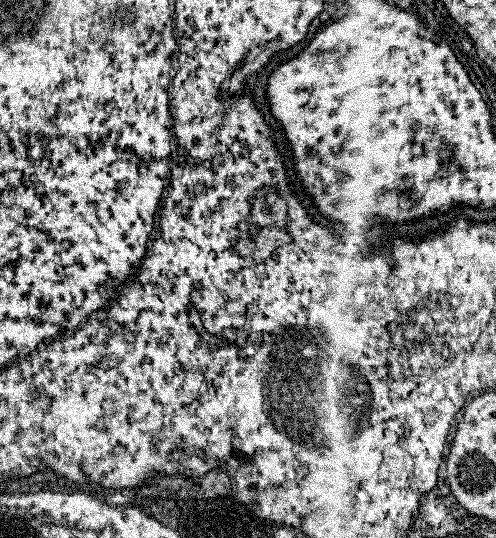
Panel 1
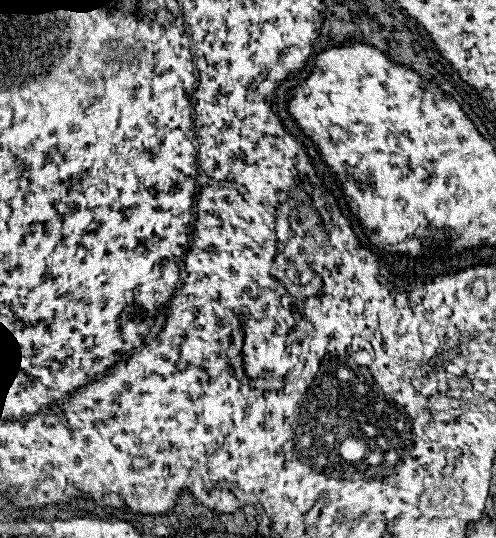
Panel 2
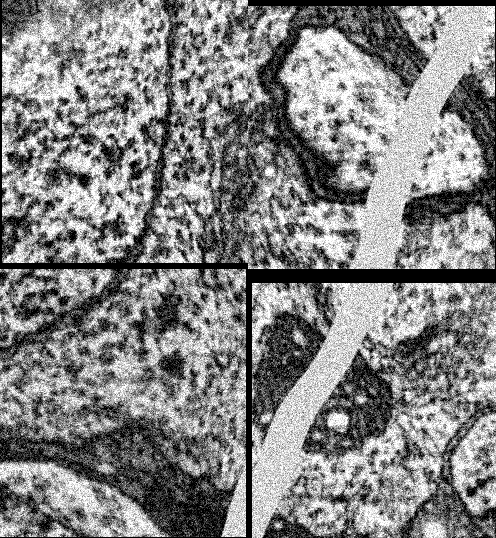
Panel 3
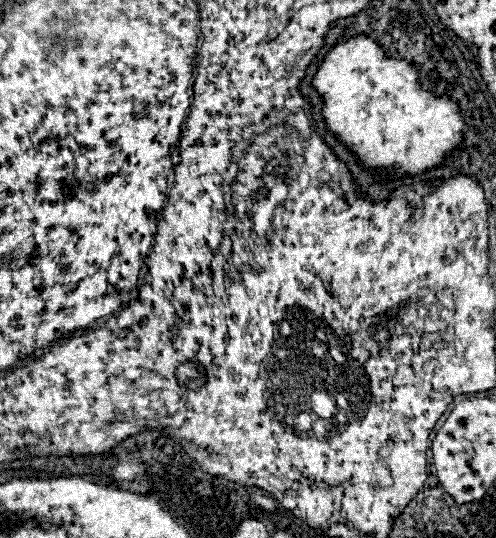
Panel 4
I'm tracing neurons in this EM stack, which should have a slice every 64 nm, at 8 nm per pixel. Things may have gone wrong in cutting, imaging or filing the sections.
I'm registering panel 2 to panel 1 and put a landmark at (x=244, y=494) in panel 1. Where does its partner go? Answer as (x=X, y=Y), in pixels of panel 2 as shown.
(x=269, y=527)

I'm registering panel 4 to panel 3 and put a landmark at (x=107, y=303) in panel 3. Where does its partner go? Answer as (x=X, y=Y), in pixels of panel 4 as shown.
(x=127, y=311)

